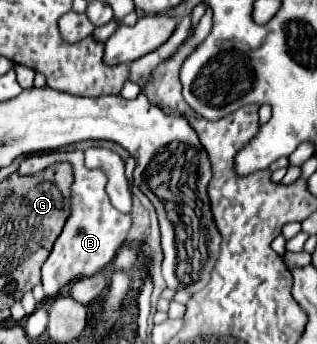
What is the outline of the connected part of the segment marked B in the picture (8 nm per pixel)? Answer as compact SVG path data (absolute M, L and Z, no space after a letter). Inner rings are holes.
M80 150L74 152L50 152L50 154L34 154L20 162L20 166L52 166L58 162L70 162L74 166L74 186L72 186L72 214L54 244L48 262L42 266L42 286L46 296L56 296L66 284L80 276L92 276L100 272L112 258L116 256L118 248L124 244L130 228L132 216L116 210L110 204L106 194L108 178L102 170L88 170L84 166L84 154Z

